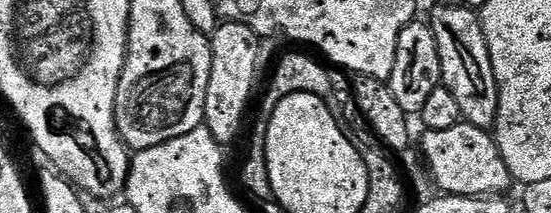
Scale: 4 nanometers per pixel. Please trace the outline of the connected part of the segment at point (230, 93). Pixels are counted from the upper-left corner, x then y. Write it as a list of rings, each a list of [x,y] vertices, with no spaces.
[[[225,21],[218,24],[217,30],[209,37],[211,79],[207,83],[203,124],[209,128],[213,138],[222,147],[229,147],[245,121],[245,112],[248,111],[249,100],[253,97],[253,84],[257,81],[257,64],[261,61],[261,45],[263,45],[263,39],[259,34],[238,21]]]

